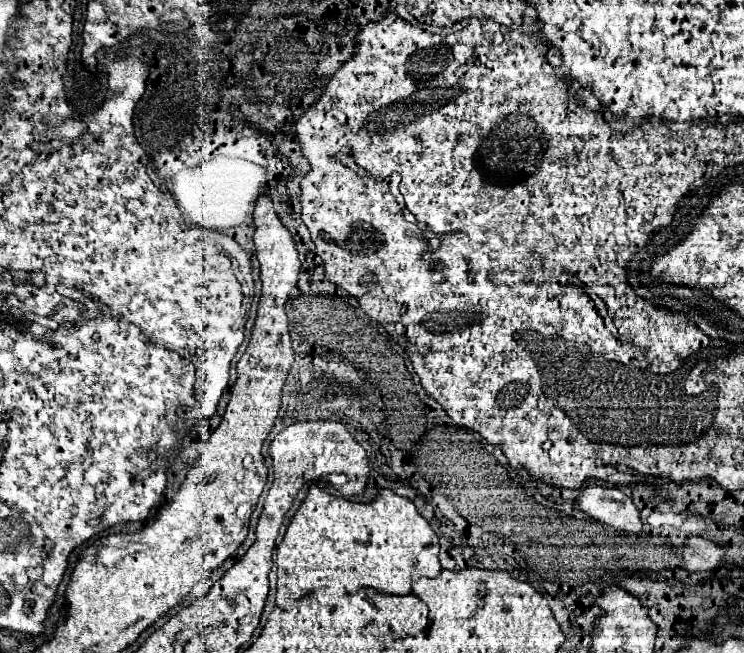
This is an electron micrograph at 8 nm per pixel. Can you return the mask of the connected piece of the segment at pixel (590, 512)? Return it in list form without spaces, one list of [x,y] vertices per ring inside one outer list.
[[[589,484],[581,488],[581,494],[573,500],[573,506],[585,512],[589,518],[609,524],[617,530],[634,534],[640,534],[642,530],[639,510],[619,488]]]

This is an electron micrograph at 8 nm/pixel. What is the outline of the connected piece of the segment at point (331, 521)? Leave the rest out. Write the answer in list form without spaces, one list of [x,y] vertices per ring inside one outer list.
[[[311,486],[277,546],[277,606],[291,608],[303,594],[315,588],[335,588],[339,594],[373,588],[377,592],[403,596],[411,592],[415,578],[435,578],[441,572],[437,554],[437,536],[409,498],[381,488],[371,502],[353,502],[343,496],[333,496],[319,486]]]

